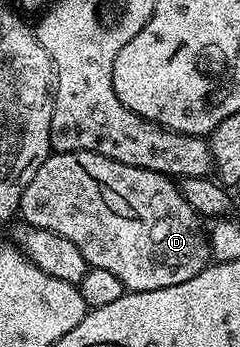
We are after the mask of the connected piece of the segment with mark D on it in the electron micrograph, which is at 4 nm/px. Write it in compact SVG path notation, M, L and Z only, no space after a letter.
M77 150L63 154L51 153L50 157L44 160L44 164L40 164L36 176L32 176L32 184L28 184L28 188L24 188L20 218L23 218L21 221L25 225L33 226L35 230L47 230L56 236L64 236L64 240L72 240L72 244L76 244L76 248L80 248L87 267L95 266L114 273L120 279L120 284L124 284L127 291L130 292L172 288L172 284L184 284L184 280L192 280L192 276L196 276L211 261L210 240L204 226L202 230L203 219L191 208L188 200L184 200L181 189L167 175L157 174L151 170L136 168L128 164L120 164L116 160L100 156L95 150Z

